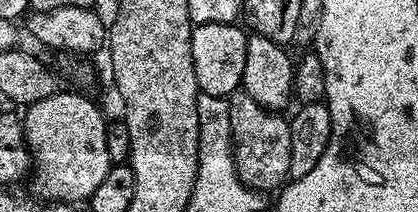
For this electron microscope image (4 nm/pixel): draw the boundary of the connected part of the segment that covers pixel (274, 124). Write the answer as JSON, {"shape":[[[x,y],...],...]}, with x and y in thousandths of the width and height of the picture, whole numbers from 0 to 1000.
{"shape":[[[567,429],[545,458],[555,566],[555,726],[569,844],[593,892],[615,901],[667,896],[691,849],[696,769],[696,599],[691,557],[627,505],[598,448]]]}

